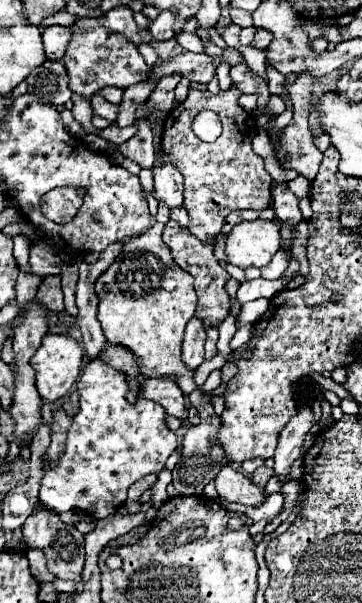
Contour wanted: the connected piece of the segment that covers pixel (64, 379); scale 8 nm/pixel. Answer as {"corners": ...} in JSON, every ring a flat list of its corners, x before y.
{"corners":[[46,334,36,354,30,358,30,366,36,370,38,394,54,402,68,394,80,374,84,352,80,344,64,334]]}

